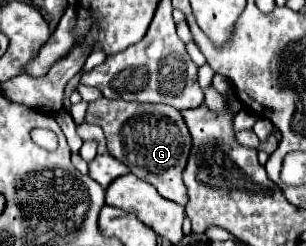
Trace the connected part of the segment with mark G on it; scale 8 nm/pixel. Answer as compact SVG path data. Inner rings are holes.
M98 98L88 104L86 122L102 126L108 140L108 152L124 162L138 178L150 182L162 198L182 206L188 202L186 186L182 184L182 172L190 154L192 140L176 108Z

